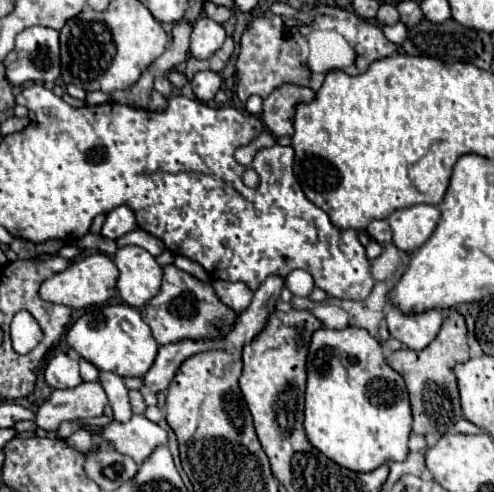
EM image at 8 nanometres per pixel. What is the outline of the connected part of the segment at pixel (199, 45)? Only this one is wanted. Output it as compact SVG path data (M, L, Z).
M200 18L196 20L190 36L190 54L192 58L206 60L224 44L224 40L226 40L226 32L218 22L210 18Z

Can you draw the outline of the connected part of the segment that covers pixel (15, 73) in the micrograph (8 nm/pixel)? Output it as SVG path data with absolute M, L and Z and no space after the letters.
M44 26L26 28L16 36L16 48L6 56L6 78L12 86L20 86L24 82L42 82L54 84L60 78L60 48L58 48L58 32Z

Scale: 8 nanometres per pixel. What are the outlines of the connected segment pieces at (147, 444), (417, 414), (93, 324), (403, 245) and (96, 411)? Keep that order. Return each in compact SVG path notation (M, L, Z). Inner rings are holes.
M134 414L128 422L112 420L106 426L84 424L82 428L104 438L116 452L130 456L136 464L142 464L156 446L168 442L166 430L138 414Z
M452 310L444 322L440 334L432 340L430 346L426 346L420 352L402 348L398 352L392 352L386 360L388 360L388 366L394 368L406 382L410 404L412 404L412 418L414 418L412 432L414 434L420 434L420 436L438 434L438 436L442 436L462 418L454 366L458 362L468 360L464 316L460 316L456 310Z
M128 304L98 306L78 318L66 334L66 342L98 370L110 370L118 376L144 376L154 364L158 342L152 336L150 326L142 320L140 312Z
M414 204L410 208L392 212L388 224L394 232L394 246L404 252L420 248L434 232L438 220L440 220L440 210L438 206L430 204Z
M82 382L76 388L54 390L36 412L36 424L42 430L56 430L64 420L88 420L102 416L108 404L100 382Z

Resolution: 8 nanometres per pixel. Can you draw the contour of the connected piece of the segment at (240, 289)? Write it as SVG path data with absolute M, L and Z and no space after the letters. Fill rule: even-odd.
M218 280L218 282L214 282L214 288L216 288L218 298L226 306L234 308L236 312L246 310L250 300L252 300L252 296L254 296L254 292L244 282L224 282L224 280Z

